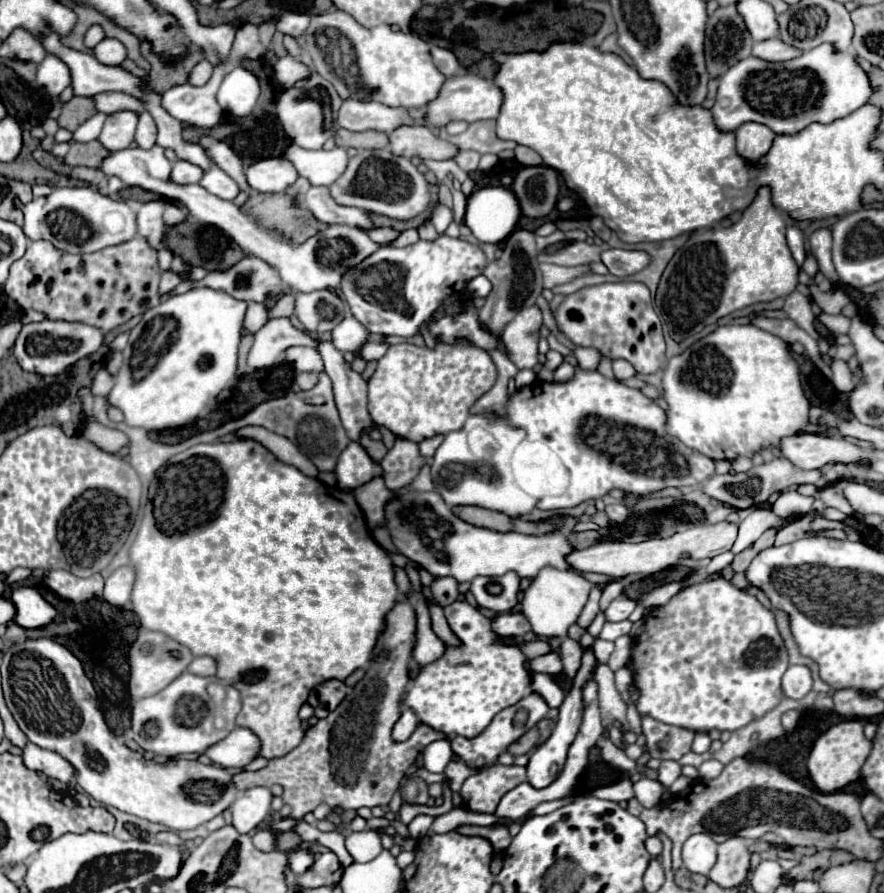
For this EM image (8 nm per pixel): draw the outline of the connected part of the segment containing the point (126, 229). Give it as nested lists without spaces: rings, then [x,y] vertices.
[[[55,187],[47,197],[33,197],[23,205],[23,231],[29,239],[51,241],[57,249],[69,253],[93,253],[123,241],[137,233],[135,213],[125,201],[115,201],[91,187]]]

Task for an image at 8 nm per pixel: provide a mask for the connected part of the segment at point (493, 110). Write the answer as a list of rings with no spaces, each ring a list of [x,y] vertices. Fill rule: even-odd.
[[[467,73],[467,75],[451,77],[443,83],[439,97],[433,99],[431,103],[427,103],[425,121],[437,129],[445,127],[451,121],[475,123],[475,121],[483,121],[483,119],[495,119],[499,115],[499,107],[501,107],[501,89],[495,87],[493,81],[489,81],[489,79]]]

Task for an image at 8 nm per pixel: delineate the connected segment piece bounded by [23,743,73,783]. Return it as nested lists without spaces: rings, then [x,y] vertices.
[[[27,743],[23,747],[23,765],[27,769],[39,771],[39,773],[59,779],[63,783],[73,781],[73,767],[69,767],[69,763],[65,763],[65,759],[61,759],[61,755],[57,755],[53,751],[45,751],[33,743]]]

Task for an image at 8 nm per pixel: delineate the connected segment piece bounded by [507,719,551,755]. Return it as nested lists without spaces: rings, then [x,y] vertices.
[[[545,719],[543,723],[539,723],[537,727],[529,729],[521,739],[517,739],[515,743],[511,743],[507,747],[507,751],[511,755],[525,755],[525,753],[531,753],[539,743],[543,743],[543,739],[547,739],[547,735],[551,733],[551,721]]]

